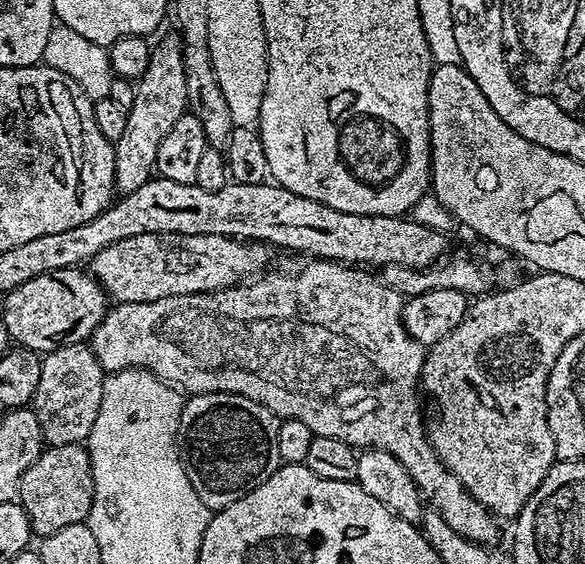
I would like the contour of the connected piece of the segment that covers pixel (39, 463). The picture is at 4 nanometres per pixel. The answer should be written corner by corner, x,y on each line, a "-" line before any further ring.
71,443
57,447
45,446
40,455
26,469
20,482
18,502
26,513
32,534
43,537
66,529
66,525
78,525
85,522
94,501
94,477
92,462
84,443

